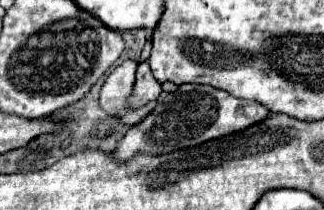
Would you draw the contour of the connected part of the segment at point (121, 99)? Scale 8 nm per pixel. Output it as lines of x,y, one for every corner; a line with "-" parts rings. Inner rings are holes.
123,61
105,79
101,93
99,93
101,109
113,117
119,117
119,121
123,121
127,125
137,125
157,105
155,101
151,101
139,109
129,107
129,99
133,95
133,87
135,87
135,71
137,71
135,61

